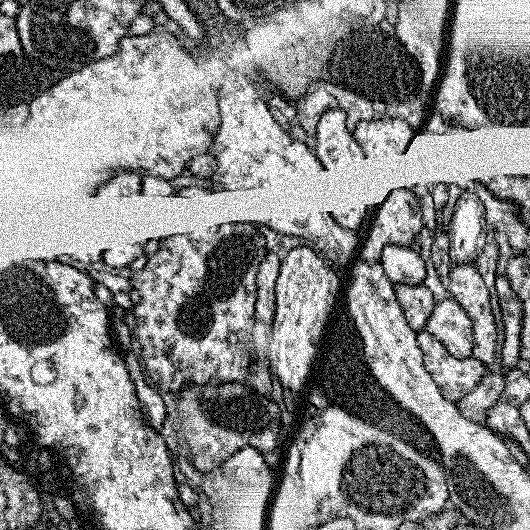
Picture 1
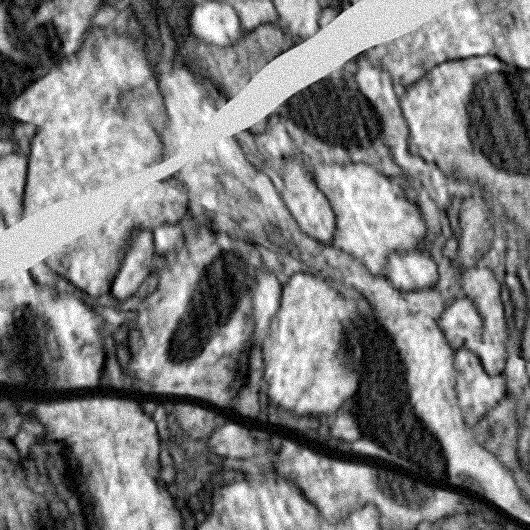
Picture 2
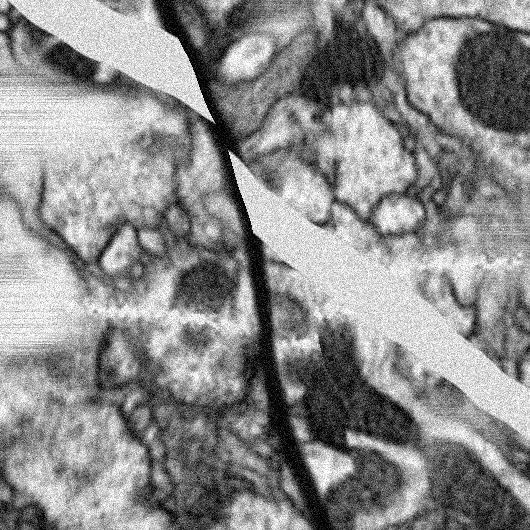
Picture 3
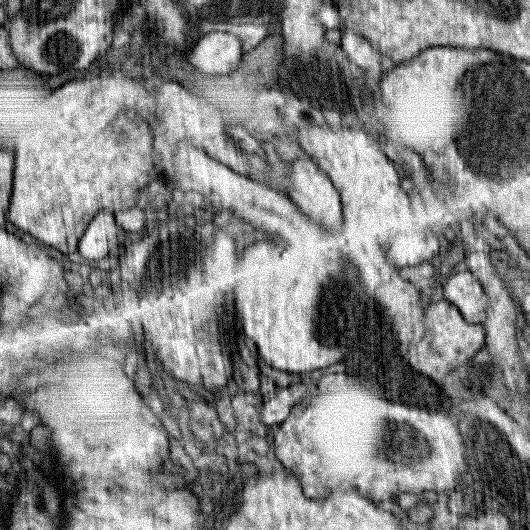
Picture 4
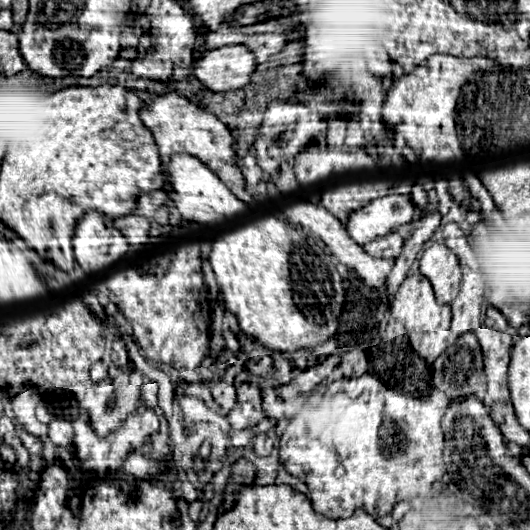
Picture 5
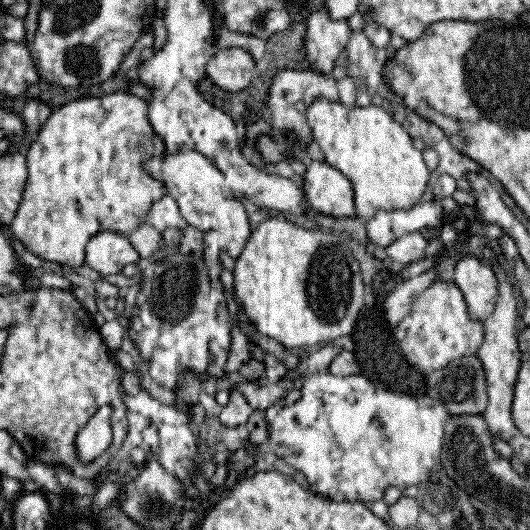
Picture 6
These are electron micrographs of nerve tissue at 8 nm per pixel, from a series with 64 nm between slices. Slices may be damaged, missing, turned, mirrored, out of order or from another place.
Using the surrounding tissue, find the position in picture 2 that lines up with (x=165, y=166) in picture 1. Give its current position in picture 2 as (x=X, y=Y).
(x=171, y=209)

